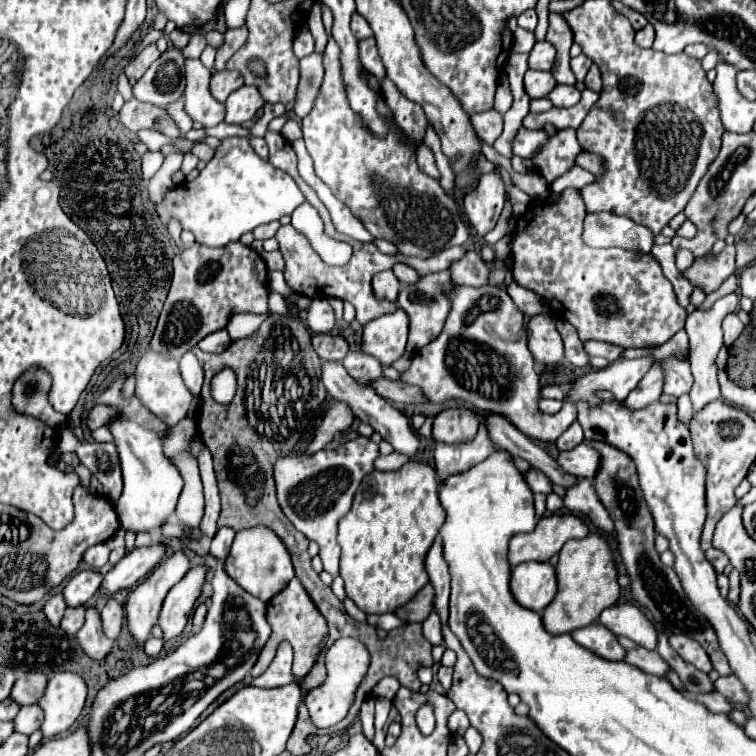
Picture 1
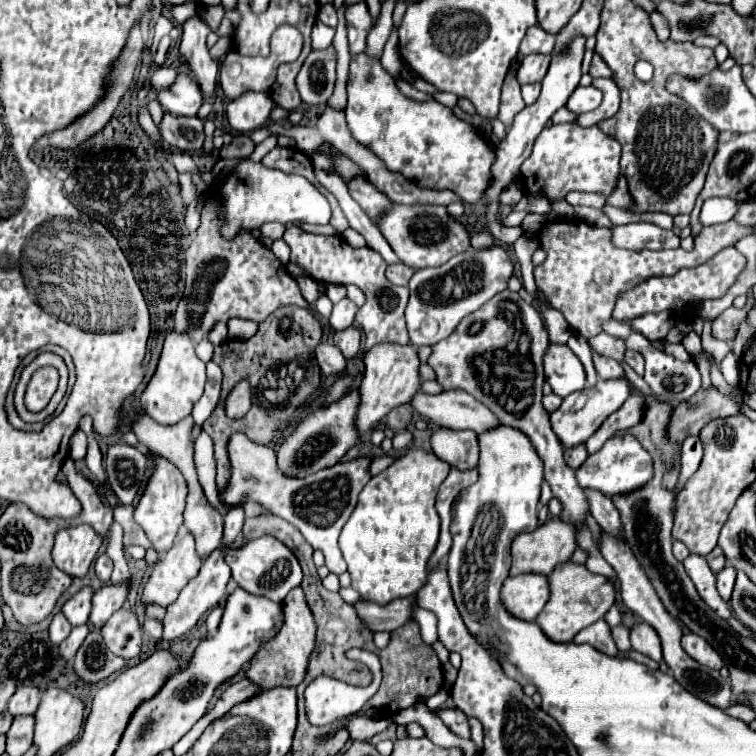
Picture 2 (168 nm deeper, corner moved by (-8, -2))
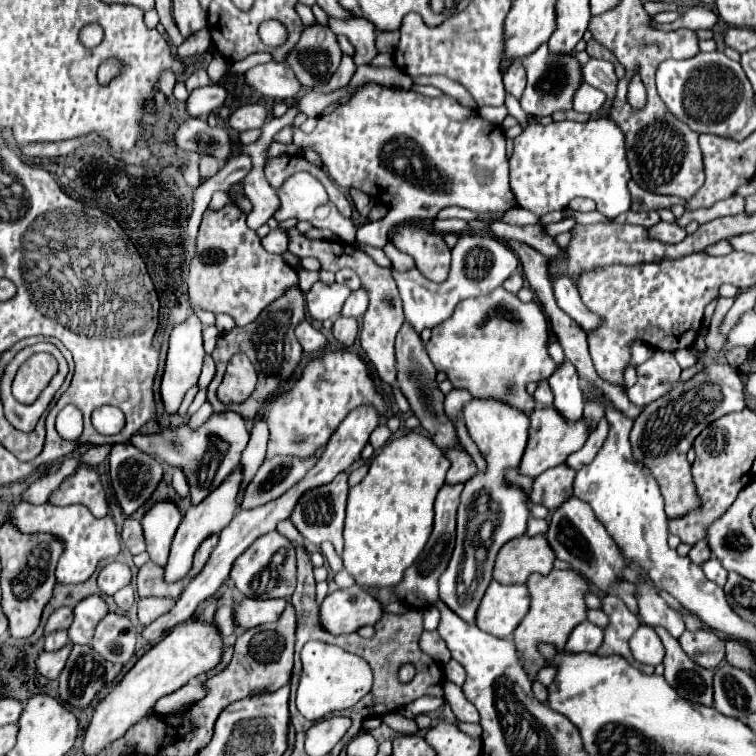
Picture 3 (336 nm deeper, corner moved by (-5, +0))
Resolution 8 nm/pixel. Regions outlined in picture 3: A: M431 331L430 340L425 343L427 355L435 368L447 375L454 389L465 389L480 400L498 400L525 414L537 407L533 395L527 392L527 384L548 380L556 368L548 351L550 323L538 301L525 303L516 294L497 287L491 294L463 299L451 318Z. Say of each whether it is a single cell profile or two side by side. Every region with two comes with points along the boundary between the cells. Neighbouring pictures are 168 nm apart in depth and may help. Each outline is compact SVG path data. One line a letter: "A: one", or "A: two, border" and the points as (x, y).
A: one

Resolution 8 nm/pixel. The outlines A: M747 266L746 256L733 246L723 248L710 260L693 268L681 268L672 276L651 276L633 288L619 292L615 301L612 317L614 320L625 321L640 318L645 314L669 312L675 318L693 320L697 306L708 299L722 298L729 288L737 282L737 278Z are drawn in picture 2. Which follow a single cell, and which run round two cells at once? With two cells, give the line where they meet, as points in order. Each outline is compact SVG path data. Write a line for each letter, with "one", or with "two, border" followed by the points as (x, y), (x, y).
A: one

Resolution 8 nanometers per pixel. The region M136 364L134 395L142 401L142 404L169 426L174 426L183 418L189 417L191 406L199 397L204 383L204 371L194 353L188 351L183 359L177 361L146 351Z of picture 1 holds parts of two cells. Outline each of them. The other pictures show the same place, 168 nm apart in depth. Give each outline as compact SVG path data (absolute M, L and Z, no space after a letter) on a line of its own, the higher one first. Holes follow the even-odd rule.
M146 351L136 364L134 395L142 401L142 404L157 414L158 418L164 420L169 426L174 426L183 418L189 417L189 411L196 397L190 393L182 380L179 361Z
M192 351L186 352L185 357L179 360L179 369L184 384L198 398L204 383L204 371Z

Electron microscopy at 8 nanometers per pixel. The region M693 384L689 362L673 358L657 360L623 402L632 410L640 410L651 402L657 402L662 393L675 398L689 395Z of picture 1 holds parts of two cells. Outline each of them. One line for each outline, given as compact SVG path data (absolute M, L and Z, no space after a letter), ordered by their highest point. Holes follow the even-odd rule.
M673 358L664 359L663 370L666 373L663 394L670 394L670 396L675 396L675 398L680 398L683 394L689 395L694 384L689 362Z
M663 360L654 361L650 370L636 386L636 389L630 392L627 398L623 399L623 402L632 410L640 410L640 408L649 406L651 402L657 402L663 393L665 378Z

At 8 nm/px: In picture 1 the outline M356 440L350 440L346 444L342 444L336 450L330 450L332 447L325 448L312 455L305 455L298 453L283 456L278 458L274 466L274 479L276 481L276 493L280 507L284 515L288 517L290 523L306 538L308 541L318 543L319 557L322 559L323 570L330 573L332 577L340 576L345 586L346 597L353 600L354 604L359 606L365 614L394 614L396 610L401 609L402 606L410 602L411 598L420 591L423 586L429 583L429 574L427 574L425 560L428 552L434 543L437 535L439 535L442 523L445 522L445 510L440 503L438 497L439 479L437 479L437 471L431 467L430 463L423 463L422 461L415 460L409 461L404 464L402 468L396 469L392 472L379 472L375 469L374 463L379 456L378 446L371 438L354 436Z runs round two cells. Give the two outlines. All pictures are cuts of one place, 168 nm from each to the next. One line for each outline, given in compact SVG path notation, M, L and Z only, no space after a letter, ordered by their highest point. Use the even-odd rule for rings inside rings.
M354 436L356 440L350 440L342 444L336 450L330 450L332 447L325 448L312 455L298 453L278 458L274 466L274 479L276 481L276 493L280 507L284 515L288 517L290 523L306 538L308 541L318 543L319 557L322 559L323 570L330 573L332 577L339 576L339 562L341 558L341 546L337 540L338 523L340 519L352 508L354 495L358 491L365 476L375 470L375 460L379 456L378 446L371 438Z
M415 460L409 461L407 464L404 464L402 468L396 469L392 472L379 472L374 470L362 480L358 491L354 495L352 508L348 511L346 516L340 519L338 523L338 534L337 540L341 546L341 558L339 562L339 576L342 578L345 586L346 597L353 600L354 604L359 606L360 610L363 610L365 614L394 614L396 610L401 609L402 606L410 602L411 598L414 598L414 595L420 591L423 586L429 583L429 574L427 574L425 560L428 552L434 543L437 535L439 535L440 528L442 523L445 522L445 510L440 503L438 497L439 489L439 479L437 479L437 471L431 467L430 463L423 463L422 461Z

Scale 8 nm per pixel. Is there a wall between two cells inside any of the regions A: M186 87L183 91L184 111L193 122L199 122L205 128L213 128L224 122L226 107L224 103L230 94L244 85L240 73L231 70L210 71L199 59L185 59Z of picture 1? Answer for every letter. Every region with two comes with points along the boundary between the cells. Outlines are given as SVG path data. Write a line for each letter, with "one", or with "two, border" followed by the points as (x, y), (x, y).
A: two, border (213, 71), (210, 74), (208, 89), (217, 101), (223, 103)

